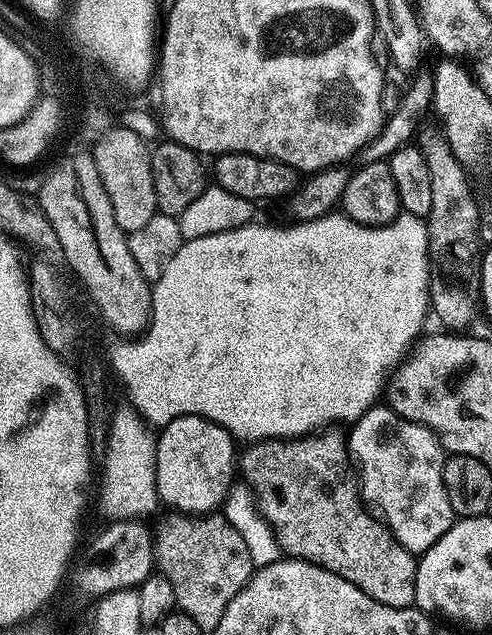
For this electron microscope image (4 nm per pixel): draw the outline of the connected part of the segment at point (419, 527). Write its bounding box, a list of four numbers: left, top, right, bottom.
[348,404,456,555]

